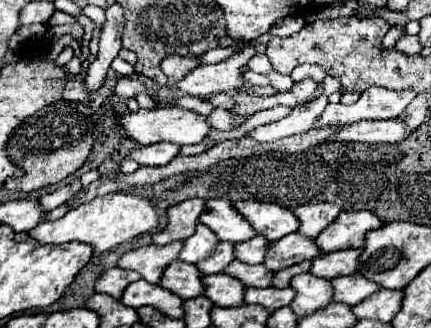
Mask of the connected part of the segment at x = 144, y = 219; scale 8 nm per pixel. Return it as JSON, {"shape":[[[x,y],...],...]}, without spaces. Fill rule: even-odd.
{"shape":[[[109,193],[103,197],[95,197],[89,203],[79,205],[77,209],[71,209],[67,215],[55,221],[45,221],[37,225],[37,229],[29,231],[29,237],[39,241],[41,245],[59,245],[59,243],[69,243],[69,241],[79,241],[87,243],[93,249],[93,255],[101,255],[109,249],[113,249],[119,243],[131,241],[137,235],[149,233],[157,229],[159,217],[157,211],[151,207],[147,199],[135,197],[135,195],[125,195],[125,193]]]}

